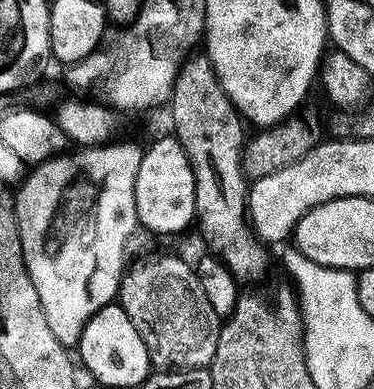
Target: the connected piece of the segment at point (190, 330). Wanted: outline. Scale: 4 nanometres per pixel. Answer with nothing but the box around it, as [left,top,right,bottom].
[118,254,224,370]

